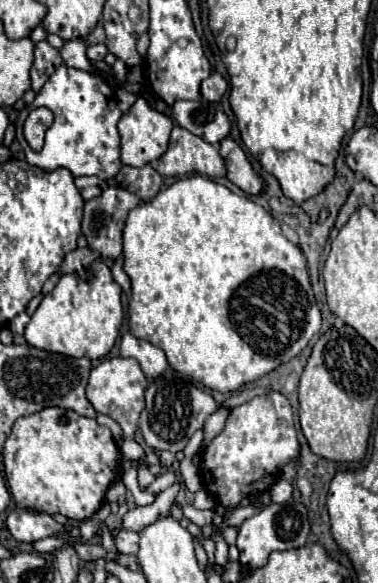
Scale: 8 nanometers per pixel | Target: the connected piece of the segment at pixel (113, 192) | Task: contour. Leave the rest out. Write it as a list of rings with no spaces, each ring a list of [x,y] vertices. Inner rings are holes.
[[[109,187],[99,197],[85,201],[85,213],[83,213],[83,221],[81,221],[81,231],[83,231],[85,239],[87,239],[89,249],[95,251],[103,259],[121,257],[121,251],[123,251],[121,235],[123,235],[125,219],[129,215],[129,211],[133,207],[137,207],[139,203],[141,203],[141,199],[135,193],[129,193],[123,187]]]

